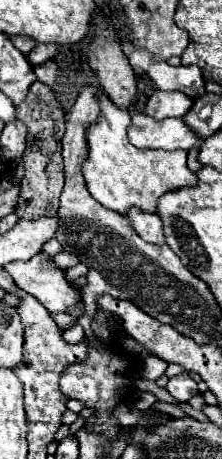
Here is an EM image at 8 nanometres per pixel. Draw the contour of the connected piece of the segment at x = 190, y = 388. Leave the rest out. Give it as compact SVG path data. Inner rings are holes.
M187 372L171 378L171 380L167 382L167 390L169 390L169 394L171 394L173 398L177 398L179 402L187 402L187 400L193 398L195 394L199 394L197 382L195 382Z

